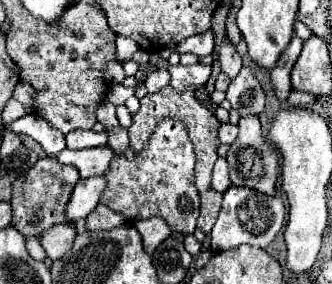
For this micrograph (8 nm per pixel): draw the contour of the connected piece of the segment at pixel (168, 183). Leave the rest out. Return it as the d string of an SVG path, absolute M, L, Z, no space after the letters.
M164 118L150 138L150 146L136 154L132 160L126 156L114 156L104 178L106 188L100 196L108 208L122 212L126 220L142 220L160 216L166 220L170 230L178 236L192 234L196 228L200 198L194 186L194 150L182 122Z

